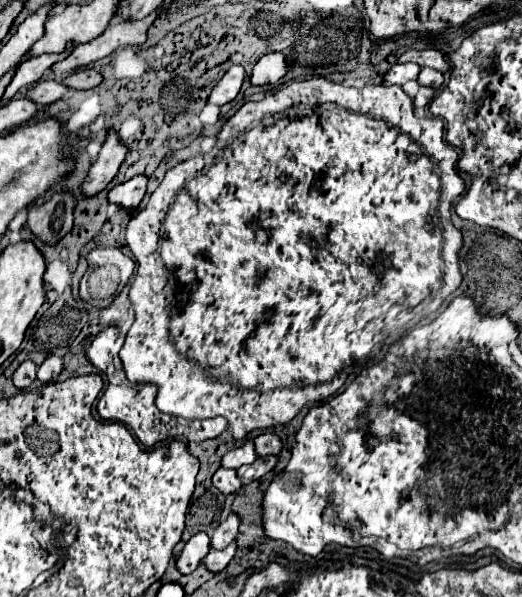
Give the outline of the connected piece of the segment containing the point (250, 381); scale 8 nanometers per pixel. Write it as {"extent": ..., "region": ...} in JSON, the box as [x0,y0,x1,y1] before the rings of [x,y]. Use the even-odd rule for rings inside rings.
{"extent":[120,76,468,440],"region":[[[322,76],[300,82],[295,80],[289,83],[286,88],[282,88],[280,92],[270,94],[268,96],[268,114],[270,112],[276,112],[276,114],[266,116],[266,120],[260,120],[258,124],[254,124],[254,128],[234,136],[234,140],[230,140],[230,144],[226,144],[226,148],[220,148],[208,156],[202,154],[196,158],[188,158],[188,160],[180,162],[178,166],[174,166],[172,170],[168,170],[164,180],[156,188],[156,192],[150,196],[146,208],[136,210],[128,228],[126,228],[126,244],[138,262],[138,274],[136,274],[132,288],[130,288],[130,302],[132,302],[136,318],[134,318],[134,324],[128,330],[126,342],[120,350],[120,360],[124,364],[126,378],[132,384],[154,384],[158,388],[156,406],[164,414],[180,416],[186,420],[224,416],[228,420],[228,430],[232,432],[232,436],[236,440],[242,440],[252,430],[264,430],[264,428],[272,428],[278,424],[288,424],[306,404],[322,402],[322,400],[330,398],[332,394],[336,394],[340,390],[340,386],[346,382],[348,374],[354,372],[358,366],[362,366],[368,358],[374,358],[372,354],[378,356],[380,352],[384,352],[384,348],[392,346],[398,338],[408,334],[418,322],[422,322],[430,314],[434,314],[426,308],[430,306],[430,302],[436,294],[438,294],[438,304],[442,304],[462,284],[460,250],[462,250],[464,240],[462,240],[460,230],[456,230],[450,220],[450,208],[452,208],[454,200],[466,192],[468,186],[458,172],[458,158],[460,158],[458,152],[450,144],[444,142],[445,123],[443,120],[440,118],[418,118],[414,114],[413,99],[400,86],[366,85],[358,89],[338,84],[338,82],[330,82]],[[298,98],[306,98],[310,104],[320,104],[320,106],[310,108],[310,106],[302,104],[302,106],[288,108],[292,104],[302,102]],[[392,124],[402,128],[402,132],[410,134],[424,148],[424,152],[428,156],[422,152],[422,148],[418,148],[418,144],[414,144],[414,140],[410,140],[410,136],[402,134]],[[438,210],[440,210],[440,218],[442,218],[442,226],[444,226],[444,250],[442,250],[440,224],[432,224],[432,220],[430,220],[430,216],[438,216]],[[166,296],[168,296],[168,300],[172,298],[170,300],[170,308],[172,308],[170,314],[172,316],[168,316],[168,312],[166,312],[166,306],[168,306]],[[168,322],[170,322],[172,342],[176,344],[178,350],[168,340]]]}

